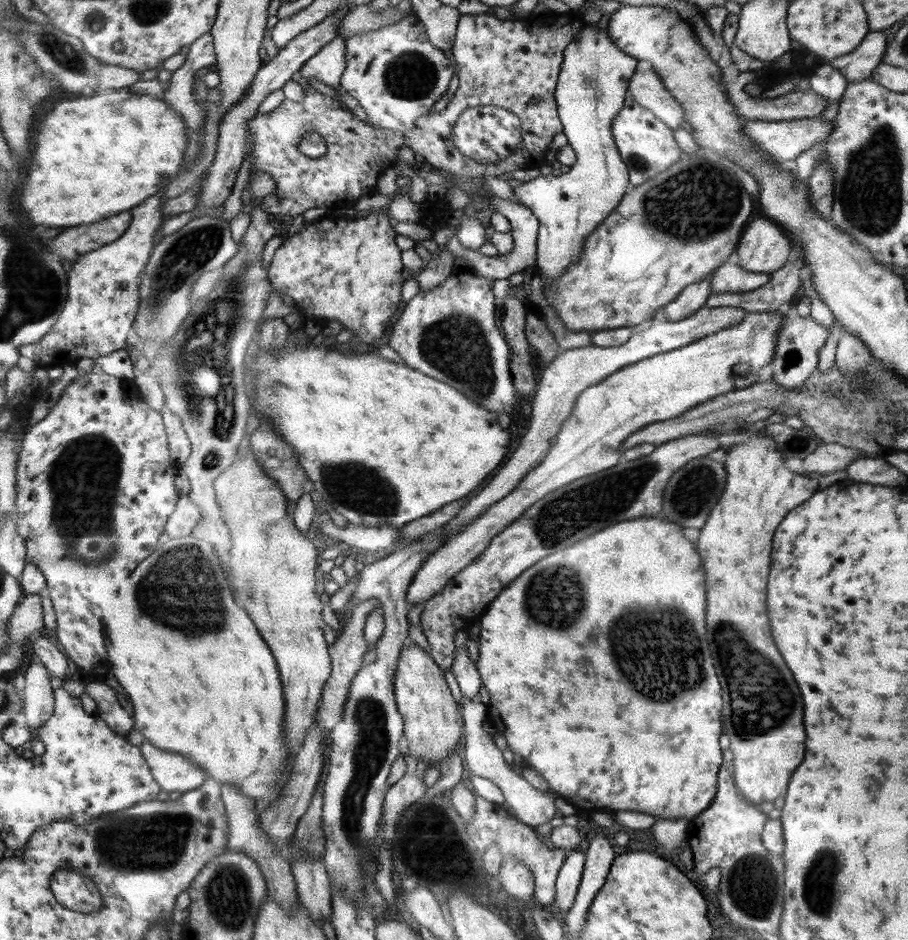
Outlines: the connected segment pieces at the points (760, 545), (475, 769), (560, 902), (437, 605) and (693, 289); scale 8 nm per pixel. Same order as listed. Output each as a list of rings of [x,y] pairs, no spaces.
[[[753,423],[741,432],[745,432],[748,435],[748,439],[732,445],[728,449],[728,453],[726,453],[726,461],[722,462],[725,464],[727,472],[724,494],[720,496],[720,500],[718,500],[716,506],[711,508],[711,513],[706,519],[706,524],[702,527],[702,532],[695,548],[698,556],[700,556],[700,560],[702,560],[702,566],[706,570],[706,600],[708,600],[708,608],[706,608],[706,638],[708,638],[708,644],[710,644],[710,652],[712,652],[712,658],[714,658],[714,668],[716,668],[718,680],[722,684],[722,696],[724,696],[722,726],[724,726],[724,732],[729,736],[729,749],[733,752],[733,762],[730,768],[740,792],[748,802],[759,806],[762,802],[773,802],[778,796],[782,796],[787,791],[792,773],[805,757],[806,740],[801,692],[798,689],[797,683],[792,680],[790,669],[787,667],[783,656],[779,653],[778,647],[775,645],[767,614],[767,585],[771,566],[772,541],[776,527],[782,522],[786,514],[799,504],[802,504],[805,500],[808,500],[811,496],[814,496],[820,489],[820,482],[816,476],[794,473],[785,467],[784,455],[777,449],[775,440],[763,432],[763,427],[756,428]]]
[[[462,698],[460,705],[463,716],[463,738],[462,752],[466,758],[466,766],[470,774],[487,778],[498,785],[503,792],[506,804],[514,810],[515,816],[530,827],[540,826],[539,824],[550,823],[555,818],[556,808],[555,796],[550,792],[542,792],[534,788],[524,777],[514,773],[512,767],[504,761],[502,750],[496,747],[492,736],[484,730],[484,720],[487,718],[488,707],[481,699]]]
[[[577,850],[570,852],[560,867],[555,882],[555,903],[562,914],[566,914],[574,904],[584,868],[585,854]]]
[[[686,435],[658,445],[648,457],[633,461],[622,457],[617,466],[579,478],[535,502],[518,520],[501,530],[476,561],[460,570],[442,591],[425,601],[419,625],[429,642],[429,655],[434,662],[442,670],[450,671],[458,630],[469,631],[473,624],[478,624],[490,602],[542,558],[616,522],[662,517],[663,492],[670,477],[691,460],[707,457],[719,447],[716,435]]]
[[[713,273],[701,281],[685,286],[685,289],[666,306],[662,308],[659,315],[665,320],[676,322],[696,312],[705,305],[711,293],[711,280]]]

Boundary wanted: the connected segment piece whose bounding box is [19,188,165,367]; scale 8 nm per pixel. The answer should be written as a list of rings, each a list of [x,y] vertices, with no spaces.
[[[161,188],[156,194],[147,198],[142,205],[130,209],[133,221],[120,238],[117,238],[109,245],[98,247],[96,250],[91,250],[90,253],[79,256],[73,262],[72,270],[67,272],[68,299],[60,316],[40,342],[19,346],[21,356],[34,359],[38,366],[63,367],[80,358],[95,359],[99,356],[106,356],[118,349],[124,349],[126,338],[132,333],[133,322],[140,306],[139,282],[141,280],[139,276],[155,247],[155,234],[163,222],[161,196],[164,193],[165,188]]]

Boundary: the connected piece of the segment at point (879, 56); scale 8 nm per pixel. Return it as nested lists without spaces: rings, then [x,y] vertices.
[[[884,30],[870,31],[852,52],[832,59],[828,63],[838,69],[849,84],[858,83],[871,77],[872,72],[882,62],[886,49]]]

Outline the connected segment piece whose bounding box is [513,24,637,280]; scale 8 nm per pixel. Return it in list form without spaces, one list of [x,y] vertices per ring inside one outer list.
[[[586,24],[564,49],[554,94],[556,110],[563,124],[562,133],[568,140],[568,146],[575,150],[576,162],[564,169],[564,173],[557,177],[554,175],[538,176],[520,187],[513,187],[518,203],[528,208],[539,220],[536,267],[542,278],[557,280],[565,273],[567,266],[579,260],[585,240],[616,209],[631,187],[628,167],[622,160],[618,147],[614,144],[610,125],[620,109],[624,107],[624,101],[628,98],[630,80],[636,69],[637,60],[622,52],[612,42],[607,28],[599,29],[597,24]]]

